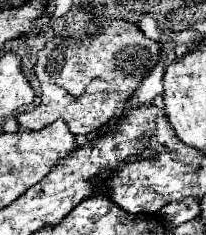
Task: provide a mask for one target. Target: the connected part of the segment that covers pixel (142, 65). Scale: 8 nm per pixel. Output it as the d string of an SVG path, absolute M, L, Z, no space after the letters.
M95 18L91 24L97 28L95 34L75 40L55 36L37 52L35 74L41 84L39 104L17 116L21 128L41 130L63 118L71 134L97 132L113 118L121 102L129 102L145 74L159 62L161 52L157 42L149 40L135 24L111 18Z

